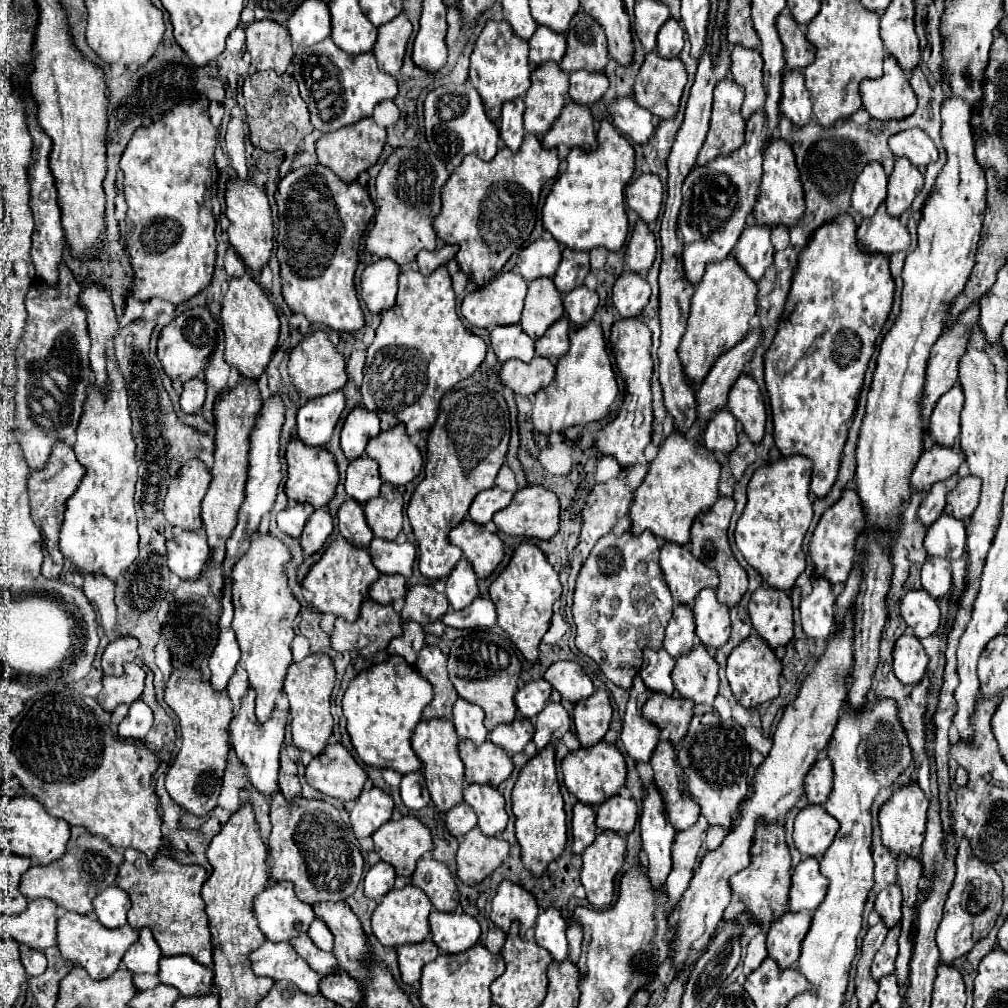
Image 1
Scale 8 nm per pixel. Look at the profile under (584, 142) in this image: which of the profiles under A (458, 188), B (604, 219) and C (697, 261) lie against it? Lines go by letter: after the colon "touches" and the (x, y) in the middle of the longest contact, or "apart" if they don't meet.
A: touches (543, 146)
B: touches (596, 142)
C: apart

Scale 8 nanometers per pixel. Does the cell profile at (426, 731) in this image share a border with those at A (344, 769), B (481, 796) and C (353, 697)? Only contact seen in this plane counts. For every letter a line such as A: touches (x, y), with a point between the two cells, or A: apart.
A: apart
B: touches (462, 791)
C: touches (420, 761)

